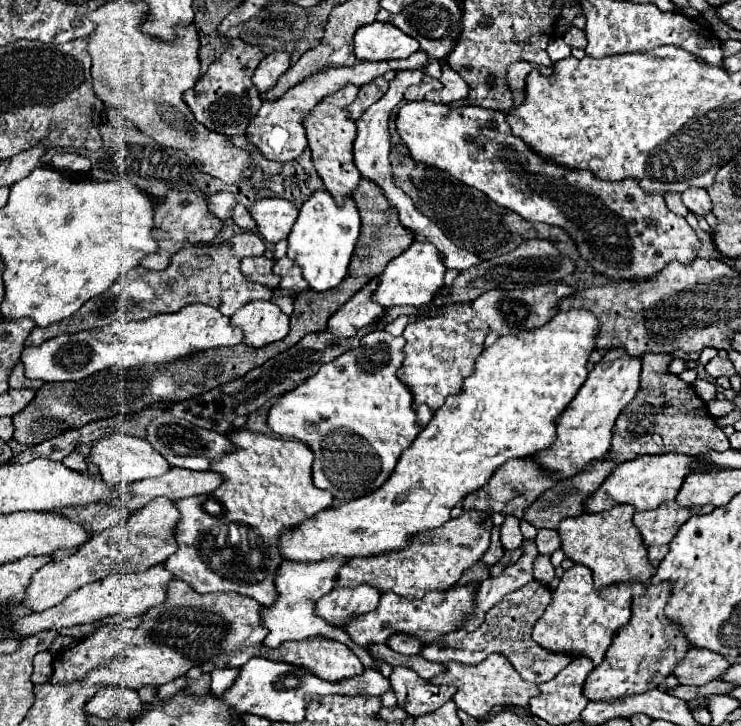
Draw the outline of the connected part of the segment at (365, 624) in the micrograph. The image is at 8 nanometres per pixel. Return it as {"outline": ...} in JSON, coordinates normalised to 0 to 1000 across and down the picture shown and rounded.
{"outline":[[[633,802],[628,807],[611,807],[609,813],[576,815],[571,824],[544,824],[533,815],[517,815],[511,835],[503,843],[487,846],[484,851],[474,851],[474,857],[468,857],[468,862],[460,865],[474,876],[474,882],[482,890],[490,890],[493,895],[501,887],[520,887],[533,873],[560,876],[571,890],[579,890],[582,884],[590,884],[595,876],[628,865],[633,848],[641,846],[646,807],[646,802]]]}

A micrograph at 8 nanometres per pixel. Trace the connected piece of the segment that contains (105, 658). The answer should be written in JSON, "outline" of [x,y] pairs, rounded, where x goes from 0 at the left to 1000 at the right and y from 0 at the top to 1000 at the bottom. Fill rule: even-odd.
{"outline":[[[161,860],[134,862],[126,876],[107,882],[99,893],[85,895],[85,898],[80,898],[80,901],[74,904],[74,909],[72,909],[72,931],[69,931],[66,939],[90,942],[90,939],[104,939],[104,937],[109,937],[109,934],[117,931],[126,920],[142,917],[144,912],[150,912],[150,909],[158,906],[161,901],[169,901],[169,893],[174,890],[177,879],[179,879],[179,865],[163,865],[163,868],[161,868]]]}

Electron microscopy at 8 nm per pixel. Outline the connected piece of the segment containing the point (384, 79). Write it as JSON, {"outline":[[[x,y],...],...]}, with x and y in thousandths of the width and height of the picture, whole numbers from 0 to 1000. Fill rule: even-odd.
{"outline":[[[511,105],[511,107],[506,107],[506,113],[498,113],[498,116],[487,118],[482,138],[471,146],[474,163],[484,165],[490,160],[490,154],[522,127],[522,118],[525,118],[525,105]]]}

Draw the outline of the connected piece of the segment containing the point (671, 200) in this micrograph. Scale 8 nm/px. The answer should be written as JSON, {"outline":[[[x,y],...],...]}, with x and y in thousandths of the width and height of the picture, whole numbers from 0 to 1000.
{"outline":[[[903,267],[903,270],[897,270],[897,278],[900,278],[900,284],[908,289],[908,292],[914,292],[914,295],[919,295],[919,298],[927,298],[930,295],[930,289],[927,289],[927,284],[922,284],[922,278],[919,278],[919,267]]]}

